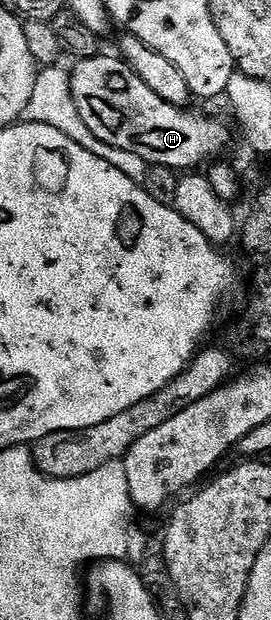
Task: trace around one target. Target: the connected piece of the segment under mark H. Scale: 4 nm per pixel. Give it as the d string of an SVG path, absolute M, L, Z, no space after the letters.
M118 56L84 57L78 62L76 69L70 70L71 94L77 103L77 111L81 119L85 119L85 127L101 139L101 143L109 143L109 147L117 147L121 151L129 151L133 155L141 155L148 165L164 165L176 171L195 171L206 166L218 153L227 149L231 141L231 133L215 117L202 117L199 113L187 113L186 108L161 99L150 87L145 87L126 61Z

